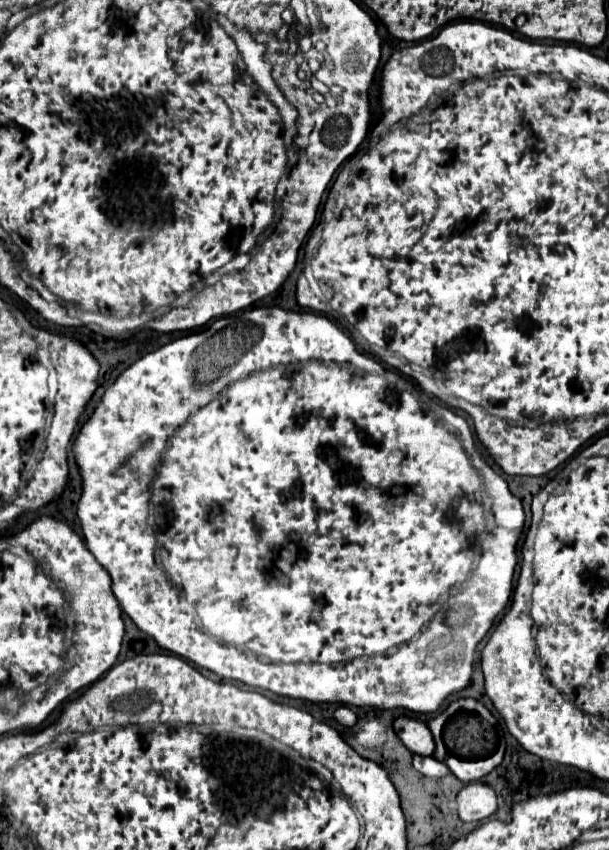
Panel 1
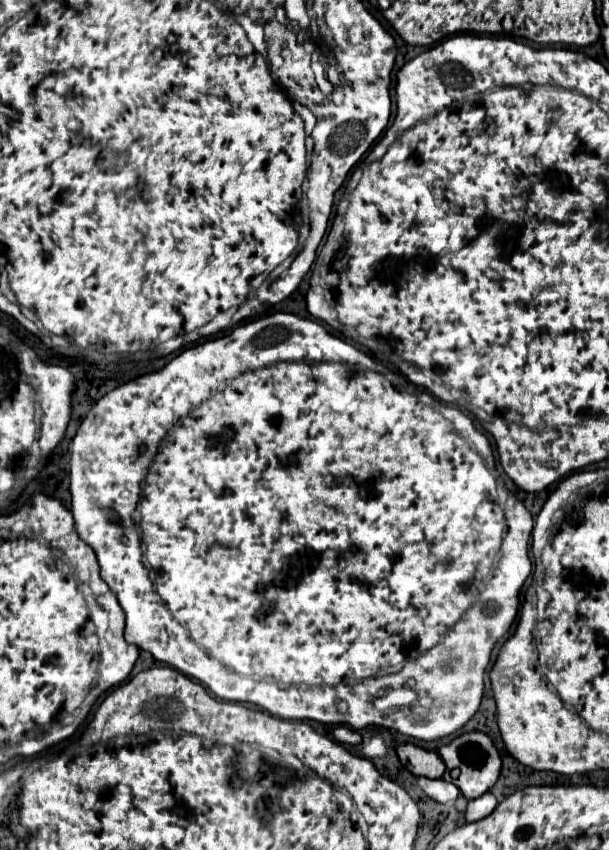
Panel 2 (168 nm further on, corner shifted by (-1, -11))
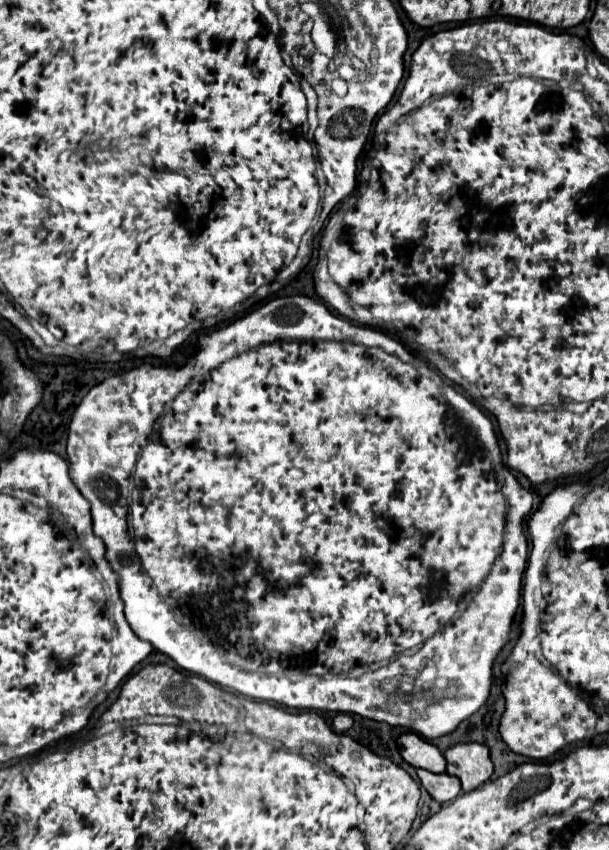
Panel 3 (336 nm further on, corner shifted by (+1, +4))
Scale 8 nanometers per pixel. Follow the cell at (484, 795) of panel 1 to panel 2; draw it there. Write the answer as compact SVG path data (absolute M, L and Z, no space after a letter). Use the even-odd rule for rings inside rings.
M484 793L482 797L468 801L468 807L466 807L464 817L466 817L468 823L476 823L476 821L488 817L496 809L496 805L498 805L496 797L492 793Z

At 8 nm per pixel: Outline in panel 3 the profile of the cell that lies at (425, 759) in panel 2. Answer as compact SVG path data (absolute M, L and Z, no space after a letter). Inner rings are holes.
M404 732L398 740L398 748L402 758L414 766L414 768L424 768L434 774L446 772L446 758L444 754L424 738L420 738L414 732Z

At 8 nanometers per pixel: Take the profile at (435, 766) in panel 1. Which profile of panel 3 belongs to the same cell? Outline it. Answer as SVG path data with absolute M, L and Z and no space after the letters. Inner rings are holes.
M418 770L418 778L436 802L450 802L462 792L460 780L450 774L430 774L428 770Z

